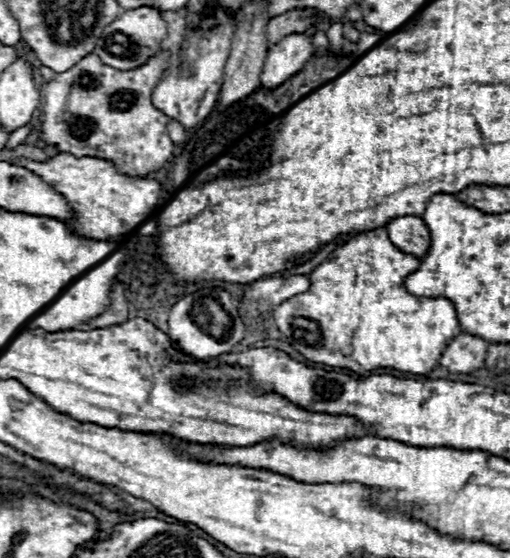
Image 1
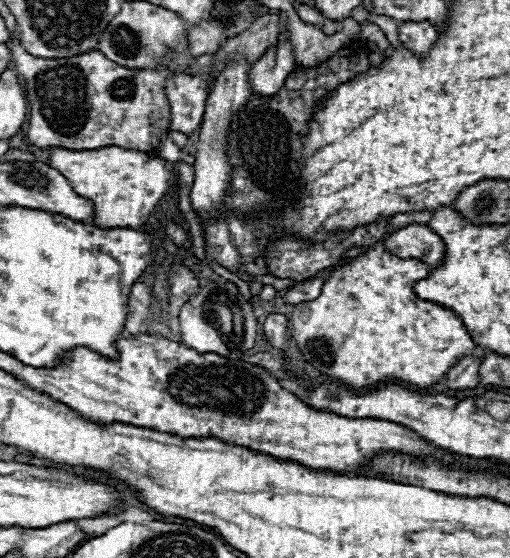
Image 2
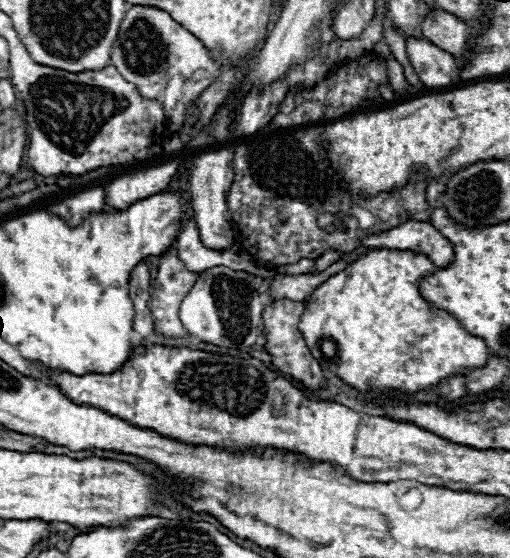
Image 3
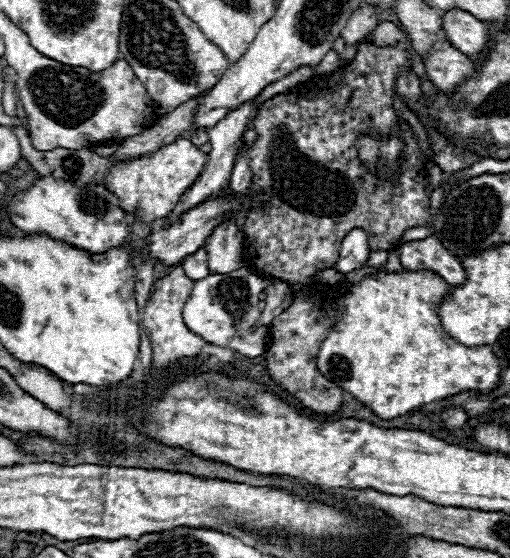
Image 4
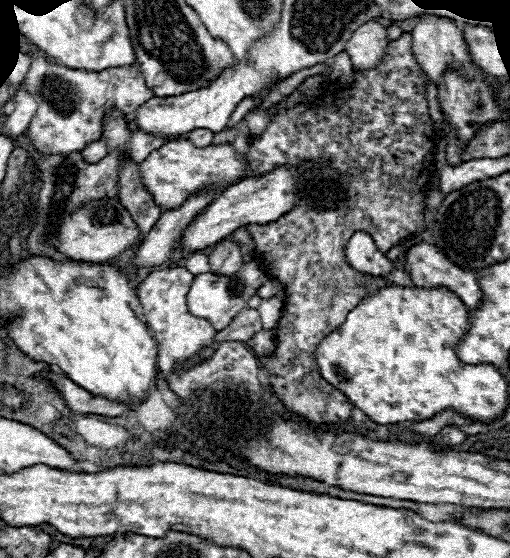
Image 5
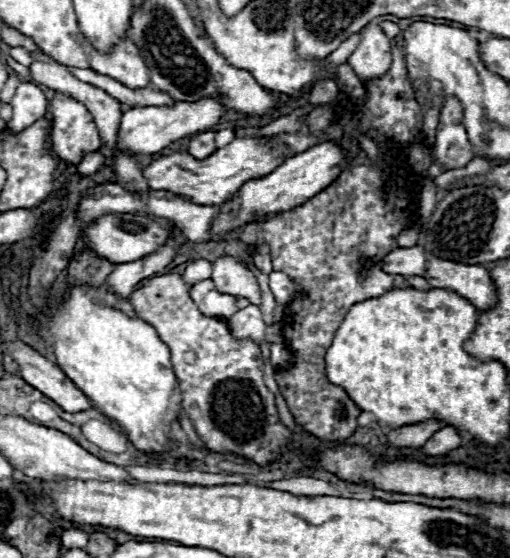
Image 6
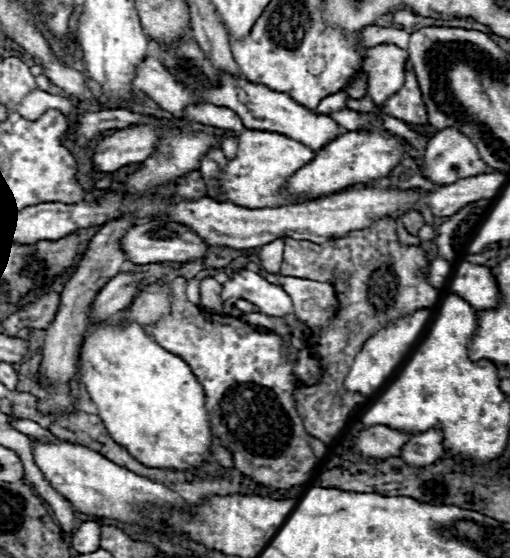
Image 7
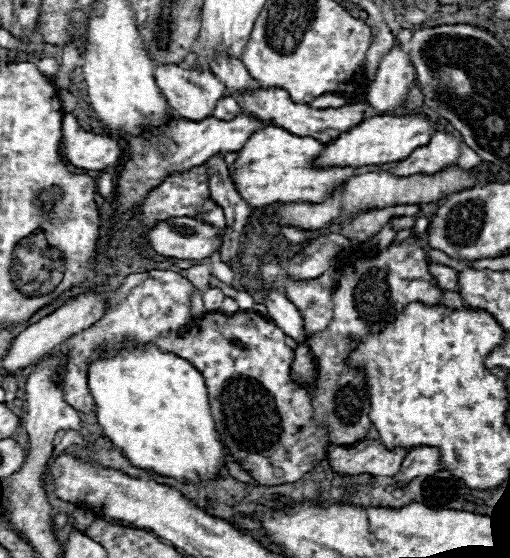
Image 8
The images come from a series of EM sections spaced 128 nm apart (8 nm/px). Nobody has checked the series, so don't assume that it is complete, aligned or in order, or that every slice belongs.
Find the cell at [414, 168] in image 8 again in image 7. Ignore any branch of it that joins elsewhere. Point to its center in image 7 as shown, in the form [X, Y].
[451, 156]

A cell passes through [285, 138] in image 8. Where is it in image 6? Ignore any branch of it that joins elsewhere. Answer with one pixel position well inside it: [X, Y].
[206, 182]

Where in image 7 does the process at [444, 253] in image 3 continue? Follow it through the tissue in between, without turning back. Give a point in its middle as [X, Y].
[477, 285]

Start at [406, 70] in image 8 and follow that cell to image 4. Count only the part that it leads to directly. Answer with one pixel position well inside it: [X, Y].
[363, 21]

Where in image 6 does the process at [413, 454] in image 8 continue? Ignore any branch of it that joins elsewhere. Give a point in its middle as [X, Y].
[446, 440]

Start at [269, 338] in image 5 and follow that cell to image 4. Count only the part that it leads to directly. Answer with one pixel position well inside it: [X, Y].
[225, 307]

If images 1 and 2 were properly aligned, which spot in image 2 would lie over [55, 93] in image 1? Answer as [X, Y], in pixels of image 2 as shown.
[49, 85]

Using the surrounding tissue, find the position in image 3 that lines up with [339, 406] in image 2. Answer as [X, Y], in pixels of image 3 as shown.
[337, 399]

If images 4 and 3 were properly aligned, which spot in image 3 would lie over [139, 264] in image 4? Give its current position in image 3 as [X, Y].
[133, 250]

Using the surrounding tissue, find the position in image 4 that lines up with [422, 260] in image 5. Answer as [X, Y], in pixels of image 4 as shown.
[420, 256]

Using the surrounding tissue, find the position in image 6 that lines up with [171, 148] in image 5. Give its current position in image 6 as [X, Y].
[170, 152]

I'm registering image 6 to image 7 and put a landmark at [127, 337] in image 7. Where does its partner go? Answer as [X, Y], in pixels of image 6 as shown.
[121, 334]

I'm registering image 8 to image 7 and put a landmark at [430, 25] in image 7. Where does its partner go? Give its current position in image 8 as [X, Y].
[425, 20]

